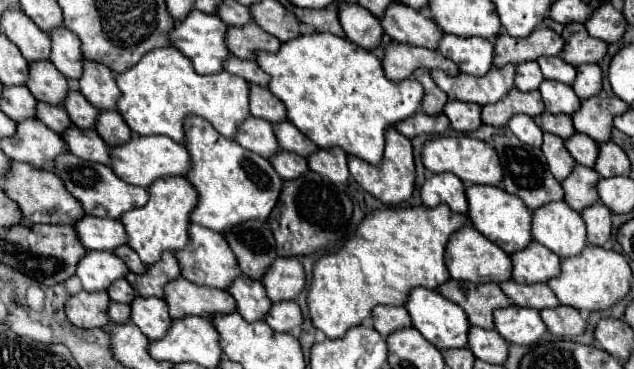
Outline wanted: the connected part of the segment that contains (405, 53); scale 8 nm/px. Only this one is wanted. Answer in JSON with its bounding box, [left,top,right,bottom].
[382,42,460,82]

